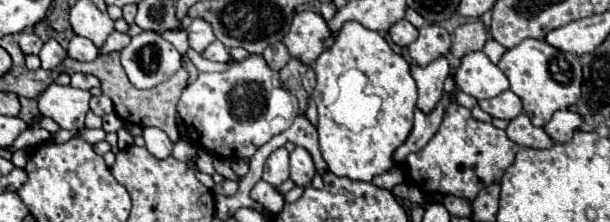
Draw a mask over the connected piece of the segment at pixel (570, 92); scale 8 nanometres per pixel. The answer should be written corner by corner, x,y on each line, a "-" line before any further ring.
524,39
520,45
508,49
498,61
498,67
510,81
510,91
514,91
524,105
530,121
536,127
544,127
552,113
566,109
580,99
582,89
582,65
580,59
572,53
564,53
544,39

